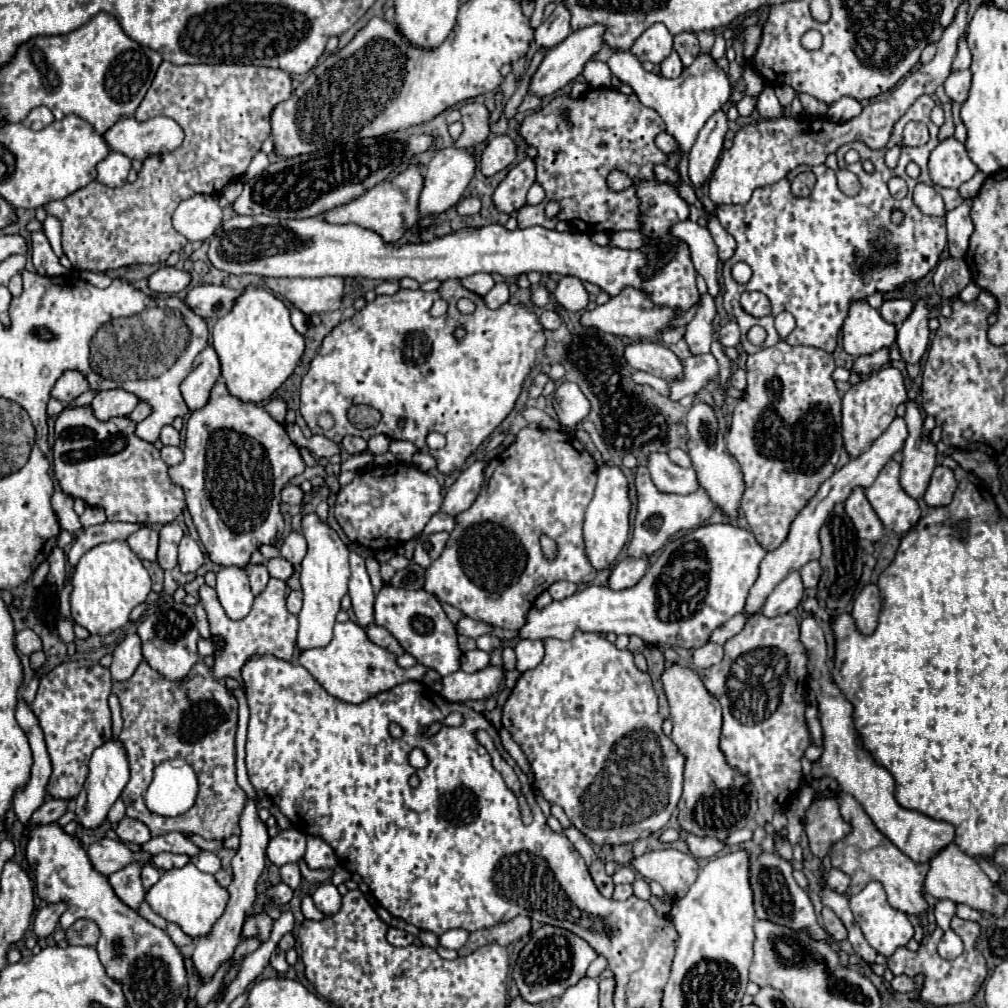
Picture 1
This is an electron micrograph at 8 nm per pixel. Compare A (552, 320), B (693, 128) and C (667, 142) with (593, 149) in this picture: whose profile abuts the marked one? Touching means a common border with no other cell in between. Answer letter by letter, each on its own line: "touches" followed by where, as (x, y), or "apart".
A: apart
B: touches (651, 108)
C: touches (657, 146)

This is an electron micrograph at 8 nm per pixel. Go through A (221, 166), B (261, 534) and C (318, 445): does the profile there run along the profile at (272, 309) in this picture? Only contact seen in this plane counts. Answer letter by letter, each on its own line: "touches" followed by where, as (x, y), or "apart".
A: apart
B: touches (235, 396)
C: apart

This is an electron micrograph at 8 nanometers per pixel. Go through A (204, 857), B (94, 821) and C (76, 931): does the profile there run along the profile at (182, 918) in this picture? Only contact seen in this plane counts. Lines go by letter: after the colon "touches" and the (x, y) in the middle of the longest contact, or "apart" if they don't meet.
A: touches (199, 868)
B: apart
C: apart

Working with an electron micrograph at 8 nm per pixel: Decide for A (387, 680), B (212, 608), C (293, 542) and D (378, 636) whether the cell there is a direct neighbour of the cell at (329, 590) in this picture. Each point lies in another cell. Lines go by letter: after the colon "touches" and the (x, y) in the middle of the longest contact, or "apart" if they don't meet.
A: touches (324, 646)
B: touches (297, 630)
C: touches (306, 546)
D: apart

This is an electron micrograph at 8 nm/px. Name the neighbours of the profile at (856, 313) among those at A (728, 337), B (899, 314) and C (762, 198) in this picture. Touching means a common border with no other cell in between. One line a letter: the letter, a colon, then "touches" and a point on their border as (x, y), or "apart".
A: apart
B: touches (886, 320)
C: touches (847, 316)

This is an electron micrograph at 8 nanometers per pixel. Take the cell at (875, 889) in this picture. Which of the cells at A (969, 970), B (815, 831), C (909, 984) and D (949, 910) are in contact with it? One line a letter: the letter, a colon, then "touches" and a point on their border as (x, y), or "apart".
A: touches (896, 951)
B: apart
C: apart
D: apart

